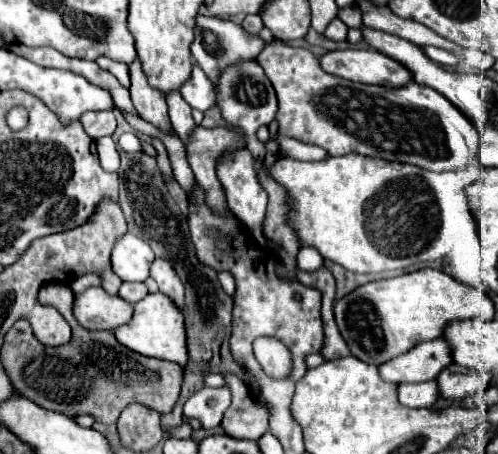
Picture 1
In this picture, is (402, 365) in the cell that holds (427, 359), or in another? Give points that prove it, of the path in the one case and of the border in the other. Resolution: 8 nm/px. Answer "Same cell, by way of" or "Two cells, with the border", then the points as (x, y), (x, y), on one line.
Same cell, by way of (415, 362)

